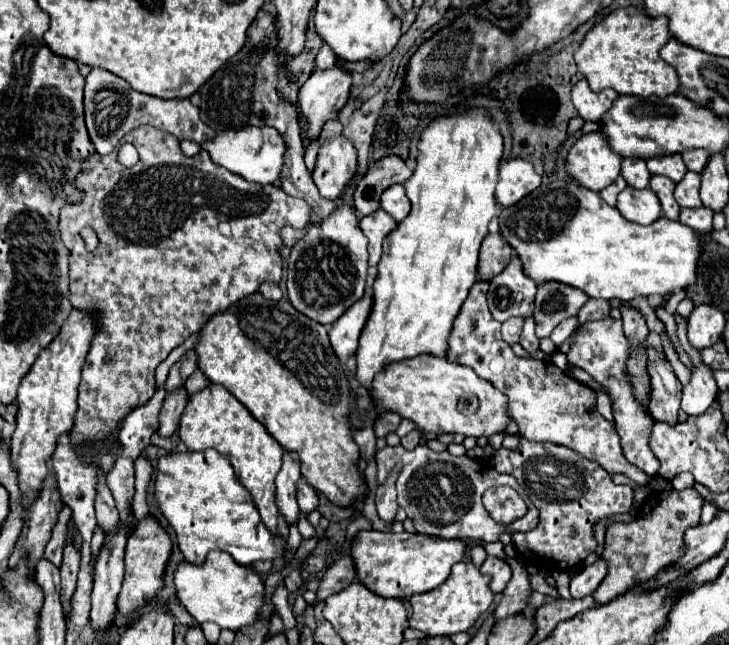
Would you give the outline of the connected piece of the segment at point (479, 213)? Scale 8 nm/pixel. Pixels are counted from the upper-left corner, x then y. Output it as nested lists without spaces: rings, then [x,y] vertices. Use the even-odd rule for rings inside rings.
[[[471,108],[461,114],[435,118],[421,132],[417,148],[417,166],[413,170],[413,176],[403,184],[405,194],[411,202],[411,212],[383,242],[383,256],[377,266],[379,272],[373,284],[373,298],[371,294],[365,294],[329,328],[331,346],[341,362],[347,362],[347,358],[357,352],[357,378],[367,390],[371,388],[375,374],[381,372],[385,364],[393,360],[413,358],[419,354],[437,356],[437,352],[447,350],[447,338],[453,326],[453,318],[457,318],[469,294],[469,288],[477,282],[479,246],[489,234],[489,222],[493,220],[497,208],[495,184],[499,180],[503,136],[499,132],[497,122],[485,108]]]

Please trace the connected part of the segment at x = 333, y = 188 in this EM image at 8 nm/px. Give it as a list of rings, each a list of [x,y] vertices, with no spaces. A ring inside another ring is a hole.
[[[333,136],[321,142],[313,182],[327,200],[339,200],[339,194],[357,172],[357,150],[345,136]]]

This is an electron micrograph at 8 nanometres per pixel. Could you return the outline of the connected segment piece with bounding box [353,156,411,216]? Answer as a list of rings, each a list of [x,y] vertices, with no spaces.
[[[385,156],[373,162],[367,174],[357,182],[355,188],[355,208],[361,216],[379,210],[379,198],[385,188],[393,184],[403,184],[411,176],[411,170],[399,156]]]

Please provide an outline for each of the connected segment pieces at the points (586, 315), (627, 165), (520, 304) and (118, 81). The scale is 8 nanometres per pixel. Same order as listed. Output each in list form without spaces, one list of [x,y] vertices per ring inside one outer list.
[[[587,300],[587,302],[581,306],[577,318],[579,318],[579,322],[599,320],[599,318],[609,316],[609,310],[611,310],[611,304],[605,302],[605,300]]]
[[[623,158],[621,162],[621,176],[627,180],[627,184],[631,188],[647,188],[649,186],[649,170],[645,166],[645,160],[641,158]]]
[[[515,256],[509,266],[489,282],[489,312],[497,322],[505,322],[511,316],[529,318],[533,316],[535,290],[537,284],[521,274],[521,260]]]
[[[93,68],[85,82],[85,124],[87,124],[87,132],[97,154],[109,154],[117,150],[121,138],[143,124],[161,128],[173,134],[179,142],[193,140],[197,144],[203,144],[209,138],[215,138],[215,130],[211,130],[209,126],[201,122],[199,110],[187,98],[161,100],[161,98],[135,92],[123,78],[117,78],[115,74],[103,68]]]

